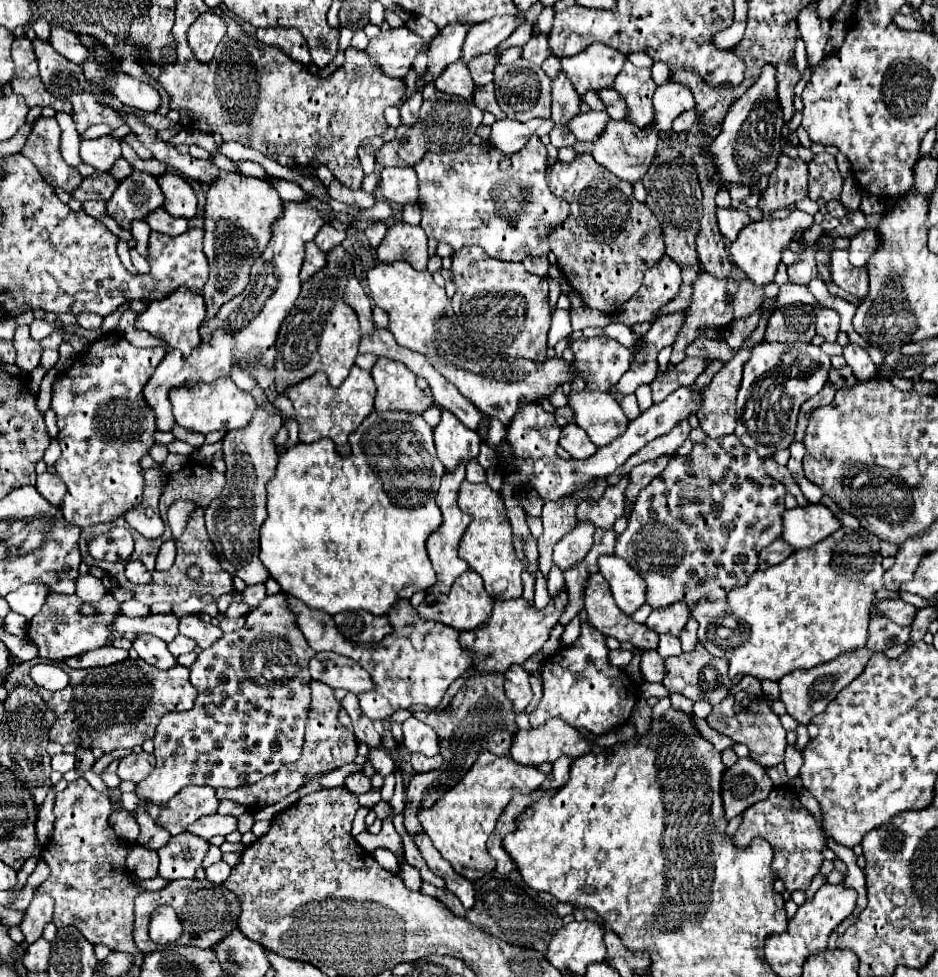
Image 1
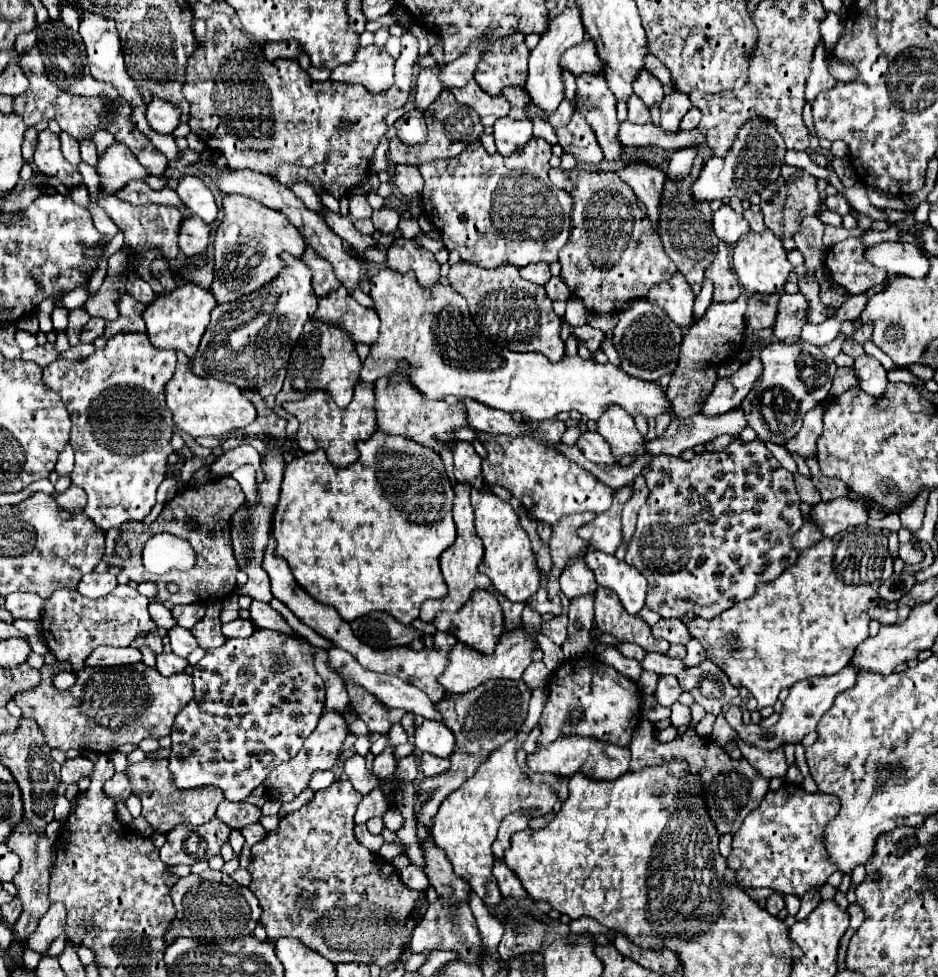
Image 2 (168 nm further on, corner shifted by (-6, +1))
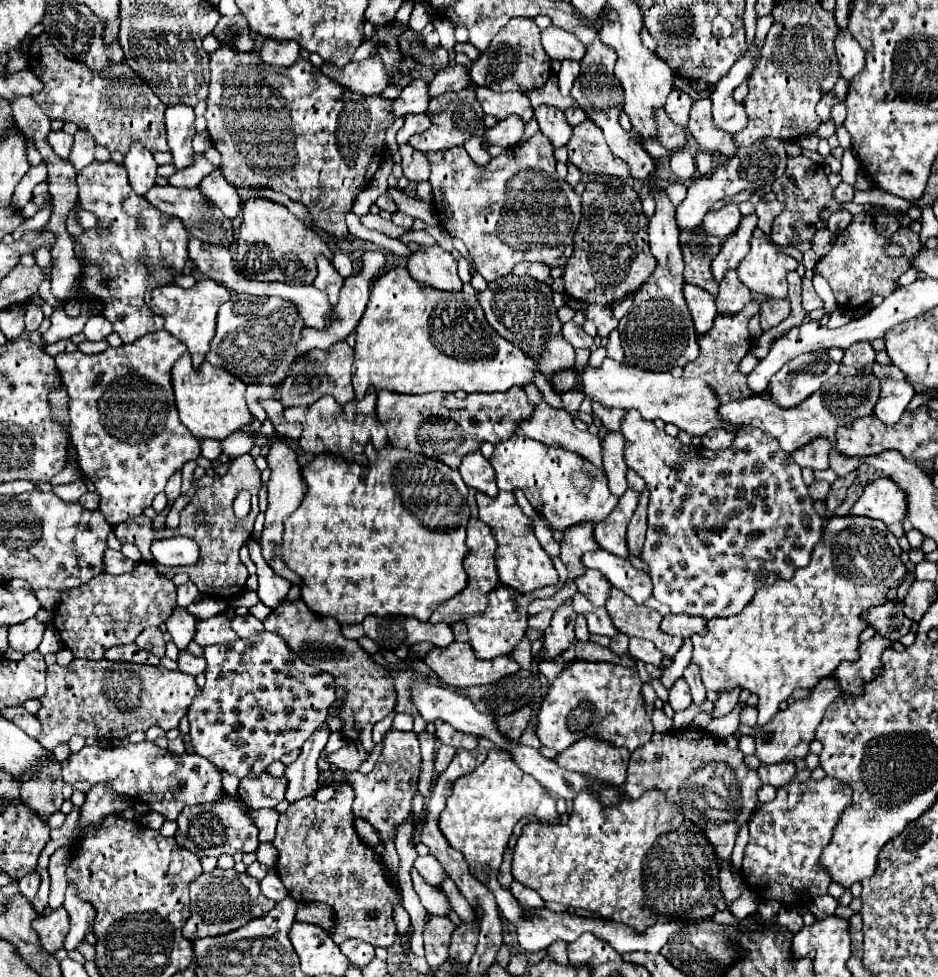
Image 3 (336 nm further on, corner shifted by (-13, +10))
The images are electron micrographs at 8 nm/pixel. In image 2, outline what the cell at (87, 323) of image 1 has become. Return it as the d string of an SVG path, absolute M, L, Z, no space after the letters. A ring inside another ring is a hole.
M90 318L90 322L82 328L80 340L82 342L94 342L102 334L104 334L104 320L102 318Z

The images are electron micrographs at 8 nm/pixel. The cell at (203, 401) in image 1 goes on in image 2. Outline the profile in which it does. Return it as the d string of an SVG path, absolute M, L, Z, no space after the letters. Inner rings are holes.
M182 366L176 368L172 380L166 384L166 404L174 414L176 428L192 438L220 436L230 430L244 428L256 418L256 408L250 404L250 400L244 398L236 384L196 376L190 368L182 370Z

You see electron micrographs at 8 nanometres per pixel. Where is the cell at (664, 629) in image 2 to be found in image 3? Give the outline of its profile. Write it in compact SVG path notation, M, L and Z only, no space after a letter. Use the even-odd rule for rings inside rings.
M667 615L661 621L661 629L667 635L679 635L679 637L691 637L693 633L705 635L705 619L693 615Z

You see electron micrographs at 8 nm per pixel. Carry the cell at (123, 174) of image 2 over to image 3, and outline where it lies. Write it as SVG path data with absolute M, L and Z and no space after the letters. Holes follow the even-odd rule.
M133 143L129 147L129 151L125 153L123 167L127 171L129 185L137 195L145 195L145 191L149 191L149 187L155 183L157 163L149 149L141 147L141 143Z

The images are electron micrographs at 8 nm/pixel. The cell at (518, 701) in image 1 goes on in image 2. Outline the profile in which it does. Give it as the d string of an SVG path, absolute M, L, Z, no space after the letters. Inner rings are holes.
M532 662L530 668L526 668L526 672L522 674L522 680L530 686L530 688L542 688L546 686L546 678L550 676L550 670L544 666L544 662Z

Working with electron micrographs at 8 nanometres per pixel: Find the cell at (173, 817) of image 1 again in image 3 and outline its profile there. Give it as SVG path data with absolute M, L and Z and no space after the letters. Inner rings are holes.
M151 741L111 749L103 749L99 745L85 745L81 751L71 753L61 765L63 781L71 783L73 789L87 793L95 783L107 781L117 793L125 793L135 801L147 803L153 811L161 813L169 821L175 821L181 809L187 805L219 803L223 797L221 773L215 767L209 767L205 759L191 753L173 755Z

